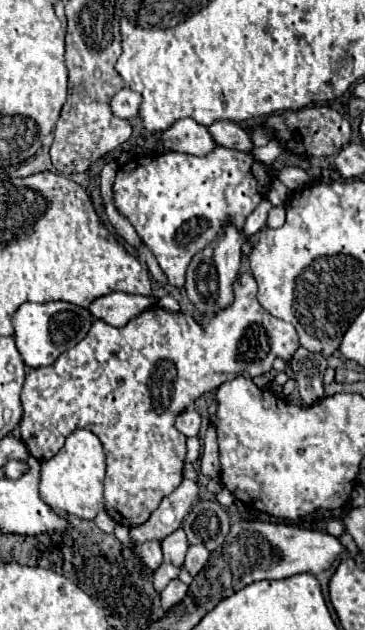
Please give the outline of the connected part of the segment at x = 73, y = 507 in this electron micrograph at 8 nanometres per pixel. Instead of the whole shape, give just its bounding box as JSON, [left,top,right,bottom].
[40,429,106,519]

